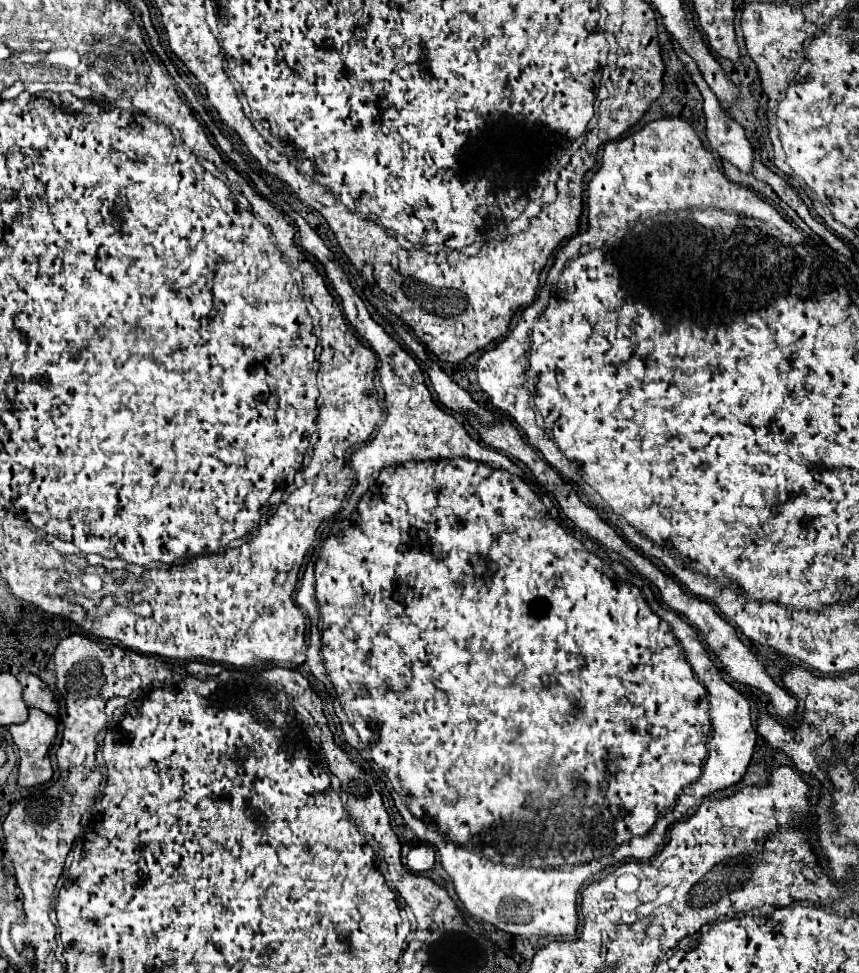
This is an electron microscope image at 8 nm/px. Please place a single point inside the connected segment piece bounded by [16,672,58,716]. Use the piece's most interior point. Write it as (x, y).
(36, 694)

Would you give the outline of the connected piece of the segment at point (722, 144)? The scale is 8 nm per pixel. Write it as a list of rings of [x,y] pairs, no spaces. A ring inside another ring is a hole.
[[[674,44],[674,50],[676,50],[678,58],[680,58],[680,60],[686,64],[688,72],[692,74],[692,80],[696,82],[698,90],[700,90],[700,92],[702,92],[702,96],[704,96],[706,138],[708,138],[708,142],[710,142],[712,150],[714,150],[714,152],[718,152],[718,156],[720,156],[722,160],[726,160],[726,162],[734,164],[734,166],[736,166],[740,172],[744,172],[744,174],[752,174],[752,162],[754,162],[754,156],[752,156],[752,148],[750,148],[750,144],[748,144],[748,140],[746,140],[744,128],[742,128],[742,126],[740,126],[740,124],[738,124],[734,118],[730,118],[726,112],[722,112],[722,108],[720,108],[720,104],[718,104],[718,98],[714,96],[714,92],[708,88],[706,80],[704,80],[704,78],[702,78],[702,74],[698,72],[698,66],[696,66],[696,62],[694,62],[690,56],[686,56],[678,44]]]

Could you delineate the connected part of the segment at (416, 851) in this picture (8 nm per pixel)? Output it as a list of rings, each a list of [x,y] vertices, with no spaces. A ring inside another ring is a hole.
[[[422,844],[422,846],[412,848],[408,852],[406,866],[408,866],[408,870],[412,870],[416,874],[422,874],[422,872],[430,870],[434,866],[434,850],[428,844]]]

